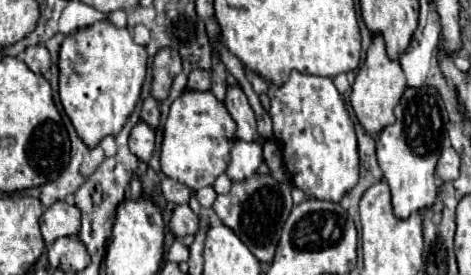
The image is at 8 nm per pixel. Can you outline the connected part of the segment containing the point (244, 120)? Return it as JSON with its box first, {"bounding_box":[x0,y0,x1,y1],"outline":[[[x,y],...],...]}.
{"bounding_box":[224,83,258,141],"outline":[[[238,83],[228,87],[224,103],[226,103],[230,115],[234,117],[236,125],[238,125],[236,137],[242,139],[242,141],[256,141],[258,139],[258,133],[256,133],[256,117],[254,117],[254,111],[252,111],[250,103],[248,103],[246,93],[242,91],[242,87]]]}

